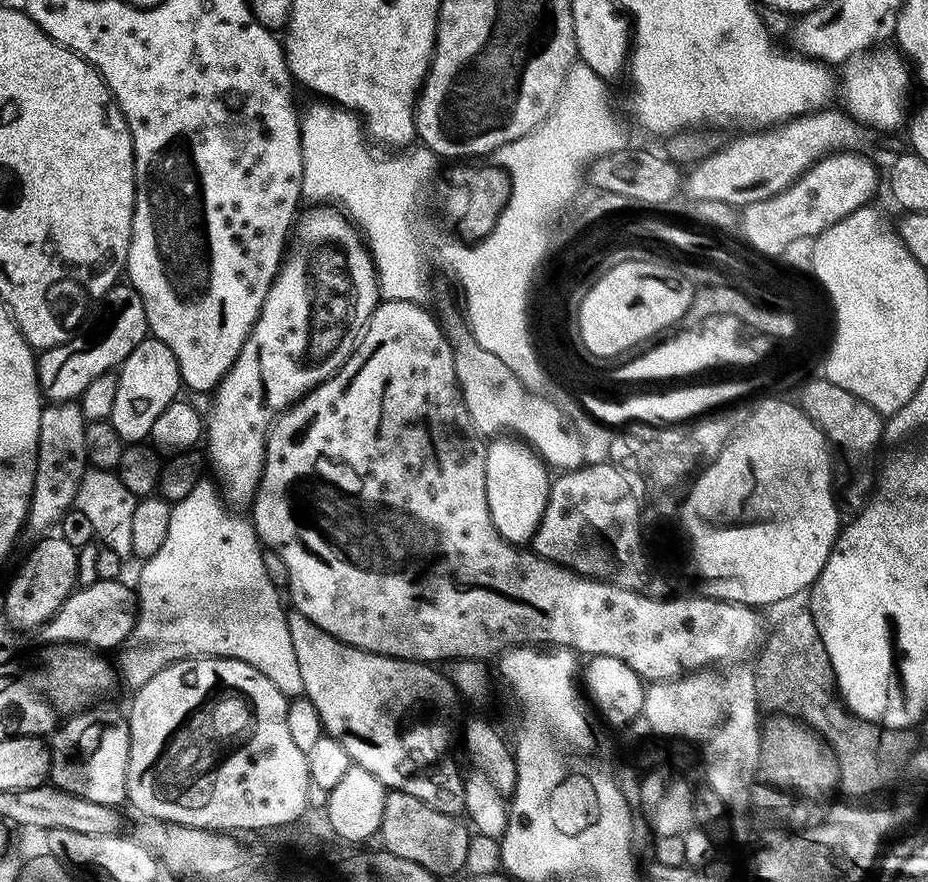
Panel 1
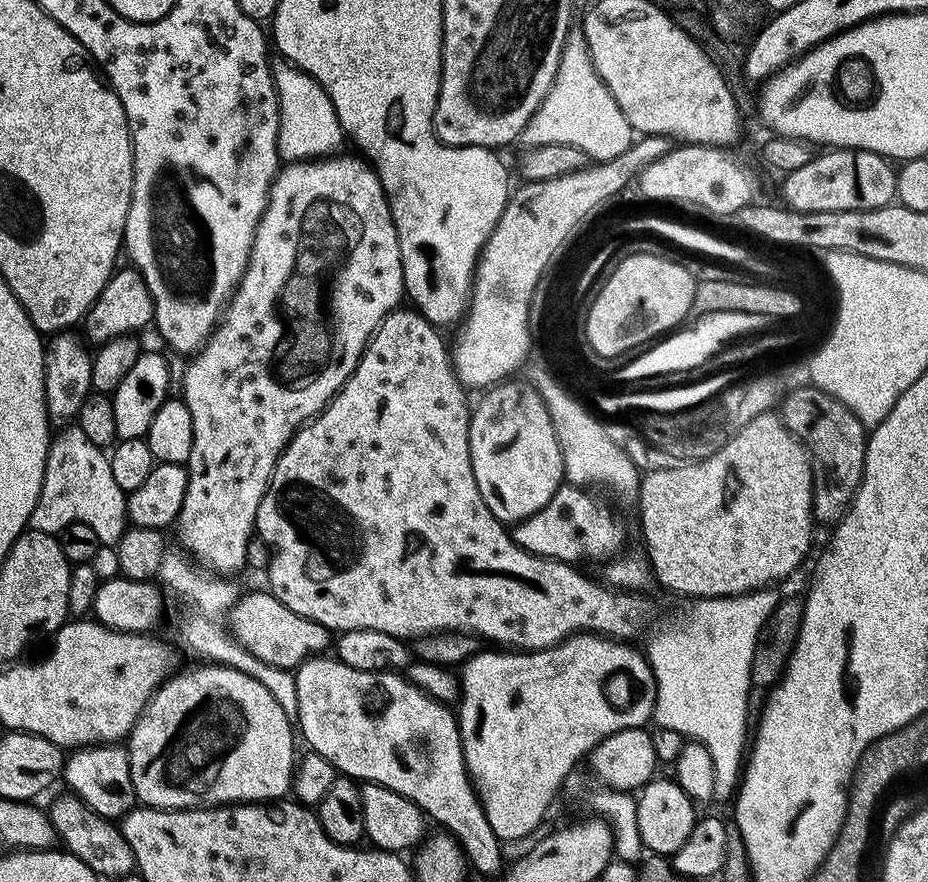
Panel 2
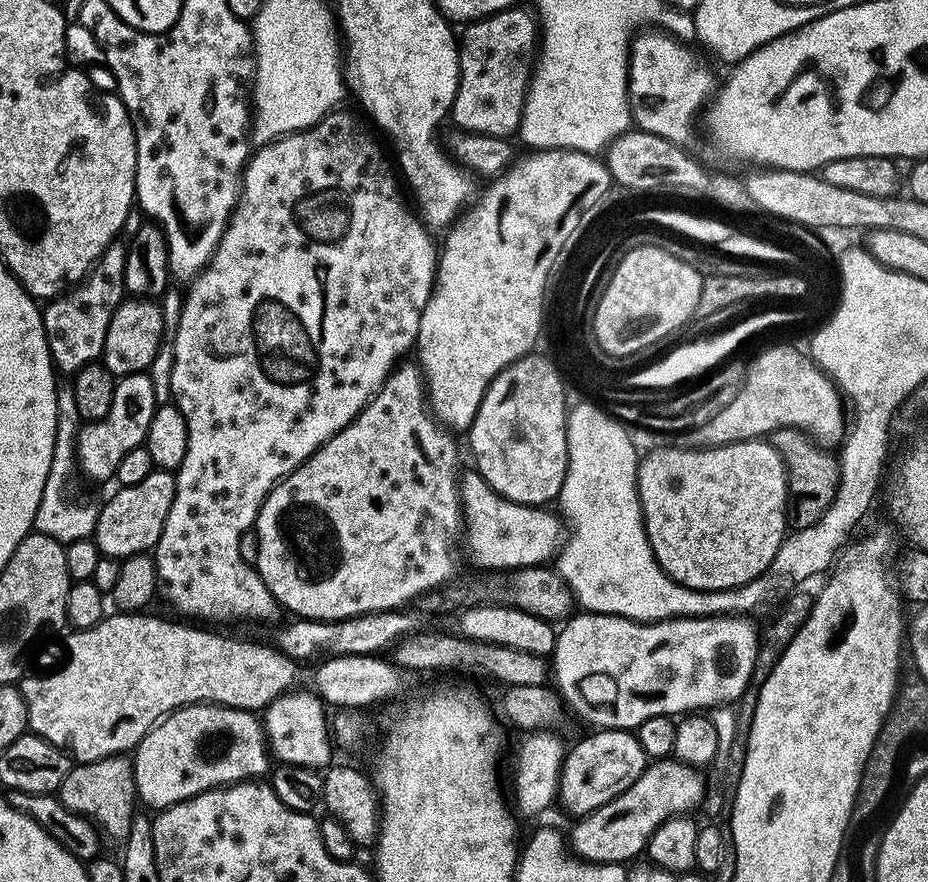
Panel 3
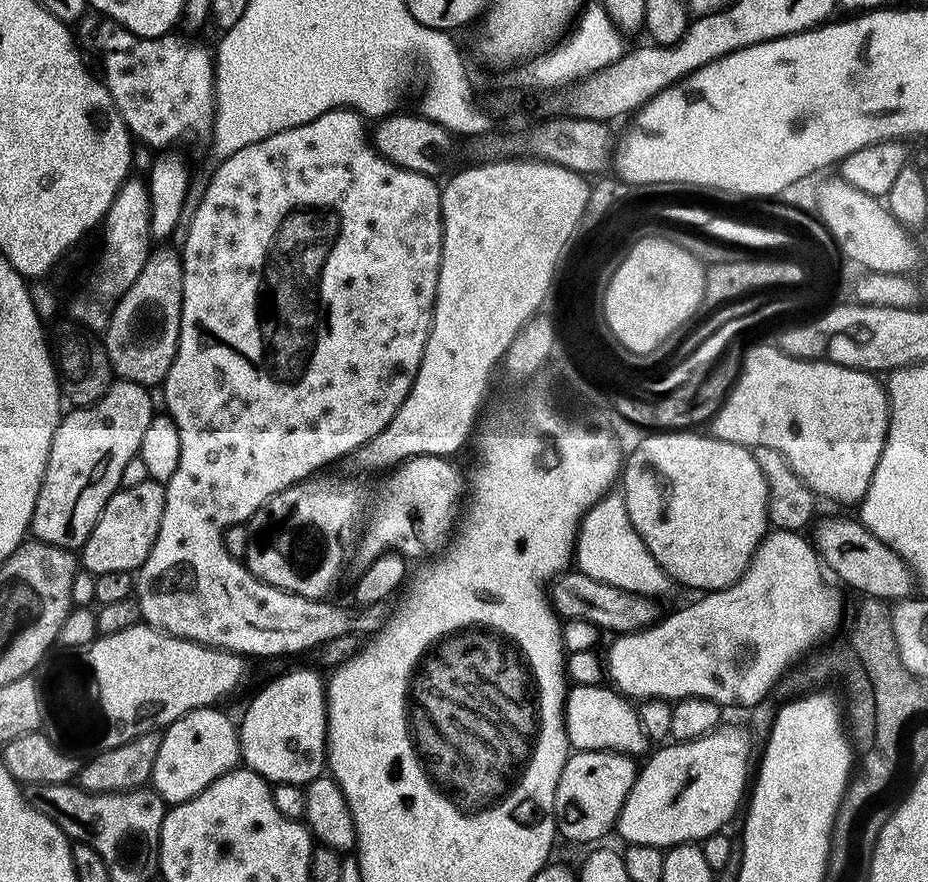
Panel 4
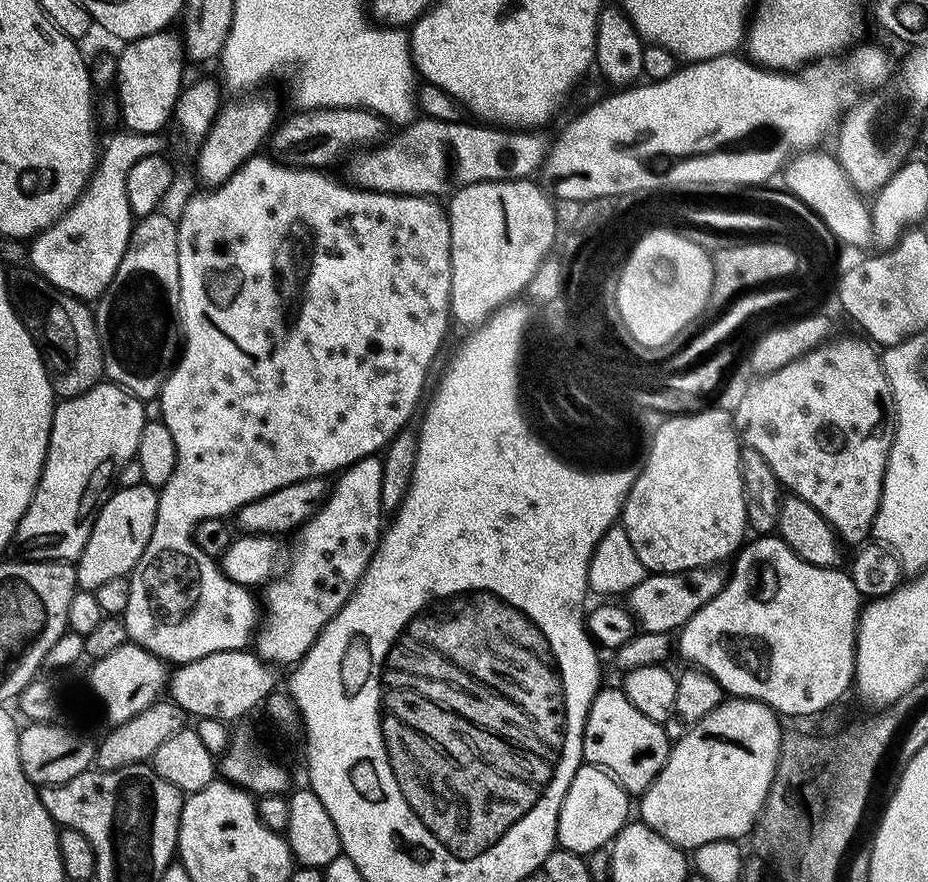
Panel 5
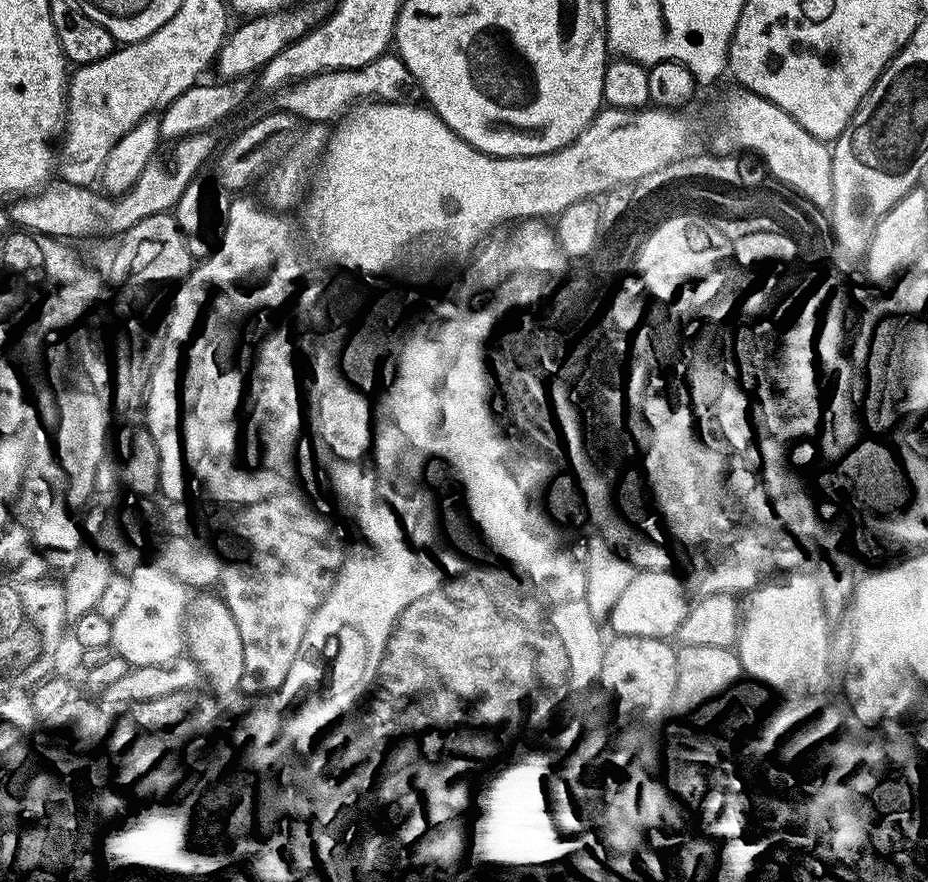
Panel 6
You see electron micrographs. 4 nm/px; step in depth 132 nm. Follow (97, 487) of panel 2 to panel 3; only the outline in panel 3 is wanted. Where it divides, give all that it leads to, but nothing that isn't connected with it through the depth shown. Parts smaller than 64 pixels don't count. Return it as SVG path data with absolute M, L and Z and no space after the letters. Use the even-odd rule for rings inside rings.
M61 381L56 388L58 418L55 424L54 455L51 458L50 473L43 487L42 502L35 515L33 529L54 538L63 545L70 541L87 539L95 533L98 510L95 505L82 504L72 498L70 487L74 484L74 474L78 470L76 459L76 438L82 427L78 414L78 402L75 401L74 386L71 381Z

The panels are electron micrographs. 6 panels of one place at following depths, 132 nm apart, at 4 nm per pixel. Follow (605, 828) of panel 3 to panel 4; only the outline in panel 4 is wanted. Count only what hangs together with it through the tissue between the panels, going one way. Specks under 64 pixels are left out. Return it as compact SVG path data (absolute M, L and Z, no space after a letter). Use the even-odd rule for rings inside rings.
M721 726L697 740L668 742L657 748L660 749L656 753L653 751L643 761L645 764L639 765L634 786L616 820L615 835L620 835L625 845L641 844L667 850L675 844L703 842L706 837L721 831L725 827L723 824L735 814L740 799L742 804L746 796L746 785L750 780L748 759L752 753L754 756L749 733L743 727L740 729Z

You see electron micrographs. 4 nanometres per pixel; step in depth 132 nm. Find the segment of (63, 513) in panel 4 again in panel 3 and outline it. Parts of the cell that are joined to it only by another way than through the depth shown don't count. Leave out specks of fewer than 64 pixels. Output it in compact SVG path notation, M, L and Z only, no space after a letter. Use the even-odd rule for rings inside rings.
M148 372L119 377L114 390L114 402L110 402L110 414L81 427L76 438L76 459L79 471L84 471L90 479L112 480L122 458L147 441L150 418L154 418L158 407L156 388L152 385L150 377Z

